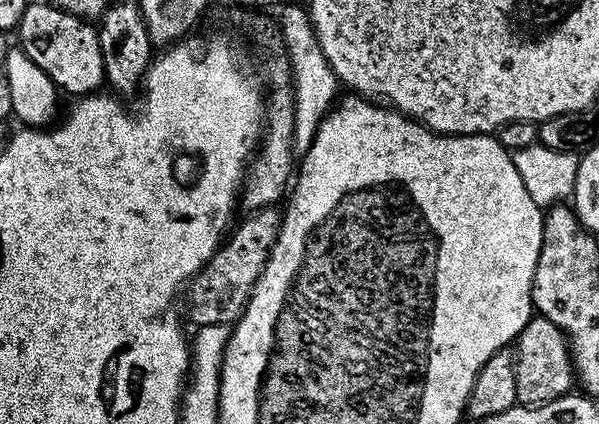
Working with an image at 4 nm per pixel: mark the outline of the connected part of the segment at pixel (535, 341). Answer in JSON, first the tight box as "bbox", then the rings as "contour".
{"bbox":[514,317,574,407],"contour":[[[533,317],[520,330],[514,340],[514,354],[516,357],[516,401],[525,407],[537,407],[539,403],[549,403],[558,397],[569,394],[574,387],[574,372],[572,354],[569,351],[568,340],[554,321],[543,317]]]}

